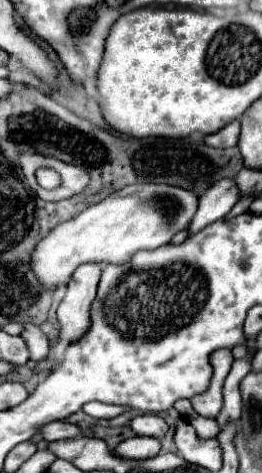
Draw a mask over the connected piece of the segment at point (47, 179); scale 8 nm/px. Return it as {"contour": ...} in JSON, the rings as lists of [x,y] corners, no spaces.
{"contour":[[[42,168],[42,170],[38,170],[38,184],[42,188],[56,188],[60,184],[60,178],[58,178],[58,174],[54,170]]]}

